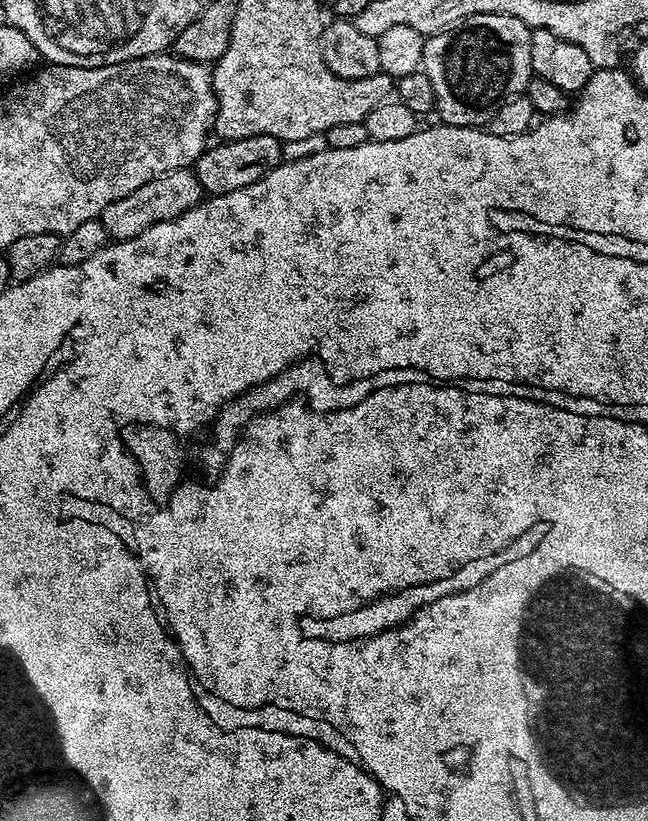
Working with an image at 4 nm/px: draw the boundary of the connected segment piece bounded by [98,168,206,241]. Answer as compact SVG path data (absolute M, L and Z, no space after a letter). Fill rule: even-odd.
M179 168L156 176L146 182L146 186L138 186L134 194L126 194L126 198L118 198L118 202L110 202L110 206L102 210L98 219L113 241L129 240L158 222L178 218L183 212L199 204L205 196L205 190L198 182L195 171L192 168Z

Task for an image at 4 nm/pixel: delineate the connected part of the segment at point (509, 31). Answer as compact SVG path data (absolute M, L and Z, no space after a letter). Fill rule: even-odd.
M474 14L453 28L431 33L424 42L424 62L422 70L430 78L436 99L434 112L443 123L450 126L484 128L494 118L498 106L511 96L519 96L533 78L530 62L530 38L532 29L510 14Z

